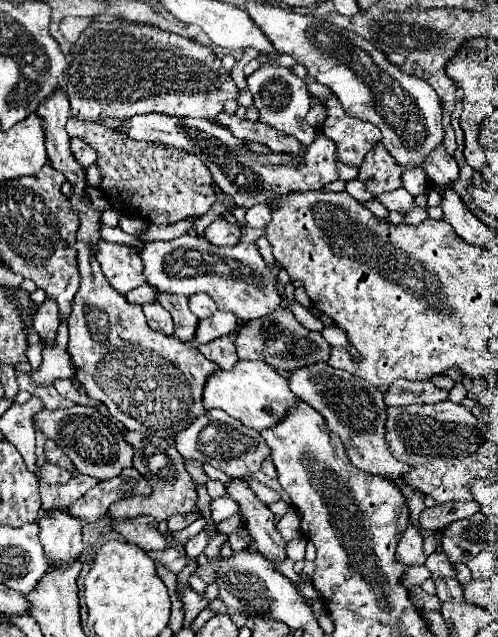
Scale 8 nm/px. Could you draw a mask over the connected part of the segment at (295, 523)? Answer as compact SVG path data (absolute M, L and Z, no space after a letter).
M289 510L279 522L277 522L277 532L281 534L281 538L285 540L285 542L291 542L291 540L295 540L295 538L299 538L301 536L301 532L299 532L299 514L297 514L297 510Z

